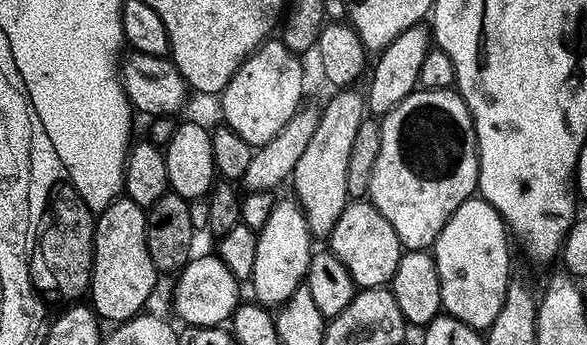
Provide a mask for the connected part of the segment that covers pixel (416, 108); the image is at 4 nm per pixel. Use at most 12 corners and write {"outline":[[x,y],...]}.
{"outline":[[457,91],[381,117],[368,200],[426,250],[478,192]]}

